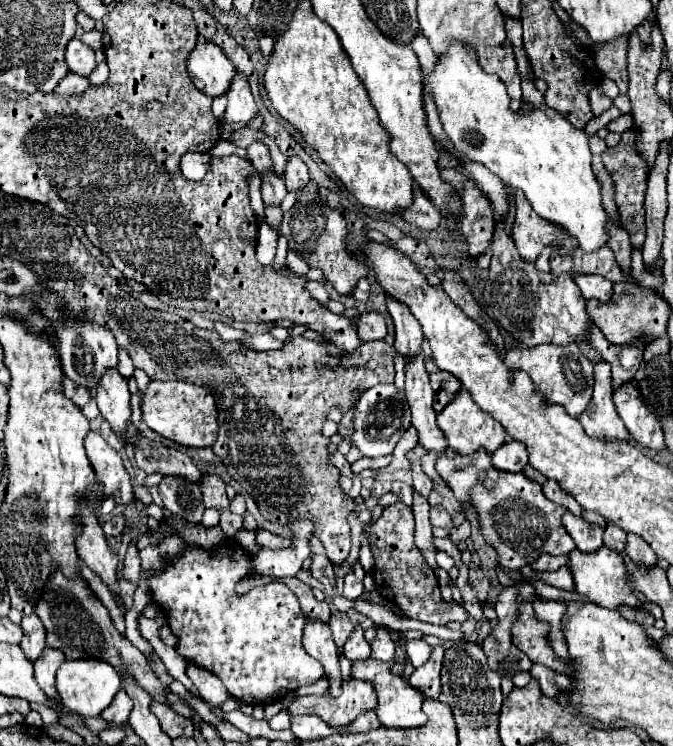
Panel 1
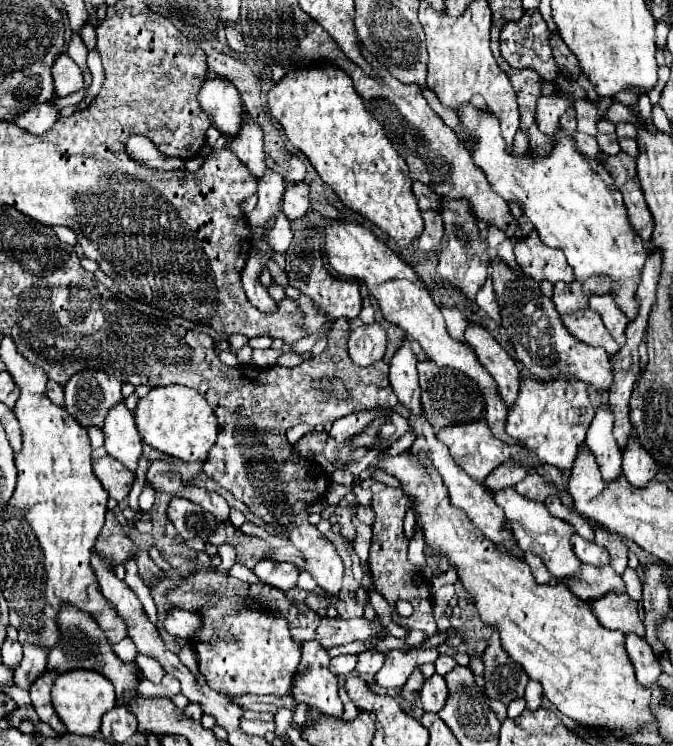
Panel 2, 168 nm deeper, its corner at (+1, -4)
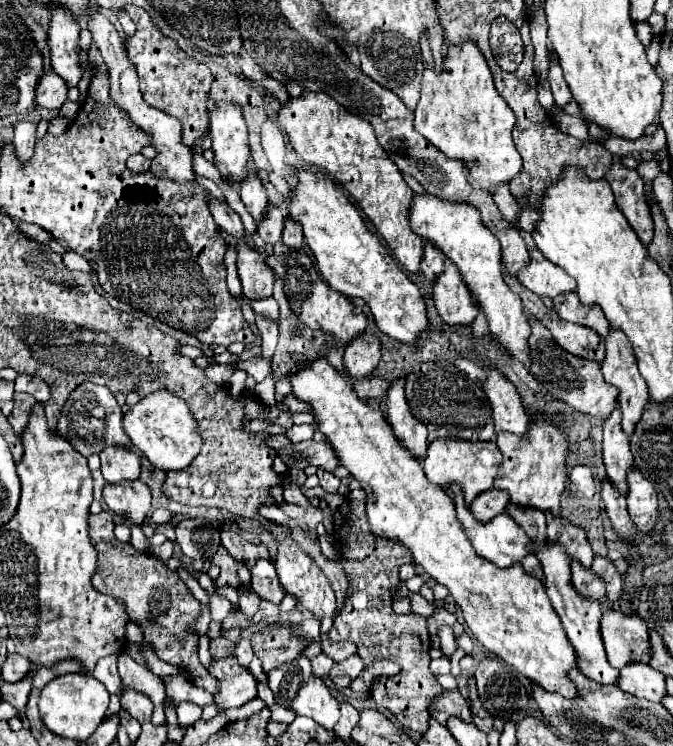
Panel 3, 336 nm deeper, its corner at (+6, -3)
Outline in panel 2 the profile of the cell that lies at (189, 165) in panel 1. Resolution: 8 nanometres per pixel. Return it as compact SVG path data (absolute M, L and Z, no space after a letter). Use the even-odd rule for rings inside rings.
M131 137L129 141L127 141L127 153L131 155L131 157L135 157L135 159L139 159L141 163L145 163L145 165L151 165L151 167L155 167L155 169L179 169L179 171L183 171L185 169L185 161L183 159L179 159L179 157L167 157L167 155L163 155L159 149L157 149L157 145L151 141L151 139L147 139L147 137Z

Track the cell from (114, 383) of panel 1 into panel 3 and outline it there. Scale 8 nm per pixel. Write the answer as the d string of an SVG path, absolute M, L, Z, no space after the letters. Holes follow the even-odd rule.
M104 448L100 460L100 470L108 484L140 478L140 456L134 452L122 452L122 448Z

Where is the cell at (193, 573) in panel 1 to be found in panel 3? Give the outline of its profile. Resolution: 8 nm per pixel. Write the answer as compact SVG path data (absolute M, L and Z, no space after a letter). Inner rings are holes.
M234 656L214 660L208 672L218 680L214 702L220 708L238 708L256 698L256 678L250 670L242 668Z

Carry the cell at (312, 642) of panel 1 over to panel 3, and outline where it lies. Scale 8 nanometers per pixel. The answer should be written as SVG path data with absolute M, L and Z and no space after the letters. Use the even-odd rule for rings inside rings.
M300 656L296 660L292 660L290 664L282 664L282 668L274 668L274 672L270 672L270 676L268 676L268 686L274 692L274 698L278 700L278 704L294 710L294 714L308 716L318 726L322 726L326 730L332 730L336 726L336 722L340 718L340 704L330 694L324 680L310 674L310 660L308 658Z

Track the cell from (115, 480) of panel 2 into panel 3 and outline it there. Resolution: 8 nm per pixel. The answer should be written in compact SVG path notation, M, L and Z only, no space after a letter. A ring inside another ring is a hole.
M134 480L134 484L118 484L118 488L106 484L102 494L110 512L126 522L142 524L150 512L150 490L140 480Z

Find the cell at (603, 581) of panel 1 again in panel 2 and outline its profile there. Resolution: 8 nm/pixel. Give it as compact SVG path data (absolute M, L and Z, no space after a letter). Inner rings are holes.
M609 591L599 599L589 599L589 605L603 627L645 635L645 627L639 619L639 605L629 595Z

